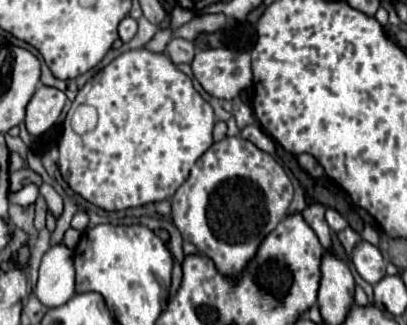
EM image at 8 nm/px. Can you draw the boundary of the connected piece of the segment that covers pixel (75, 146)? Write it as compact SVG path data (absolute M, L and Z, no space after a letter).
M132 49L122 53L110 65L102 67L78 91L70 113L82 103L96 107L98 125L90 133L76 135L70 127L70 115L66 117L64 133L58 145L58 169L74 193L104 211L124 211L170 199L182 181L186 181L194 161L198 161L198 157L202 157L202 153L206 153L212 145L212 127L216 123L214 111L210 103L204 101L194 89L190 77L176 69L166 53L154 53L148 49Z

